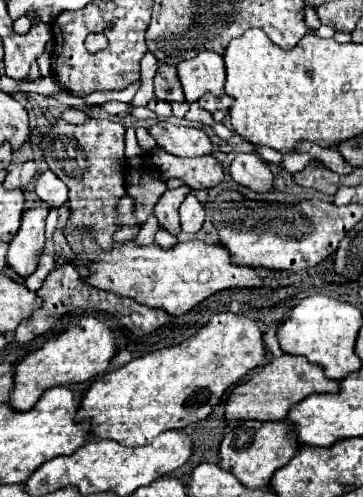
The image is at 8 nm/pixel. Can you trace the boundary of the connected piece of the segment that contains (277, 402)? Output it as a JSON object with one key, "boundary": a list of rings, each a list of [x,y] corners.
{"boundary":[[[282,354],[280,358],[274,358],[268,362],[260,372],[256,372],[248,382],[238,384],[228,400],[226,400],[226,420],[236,422],[236,420],[284,420],[288,410],[302,402],[302,398],[314,394],[314,392],[336,392],[338,382],[328,380],[324,376],[324,370],[316,364],[310,364],[304,356],[288,356]]]}

